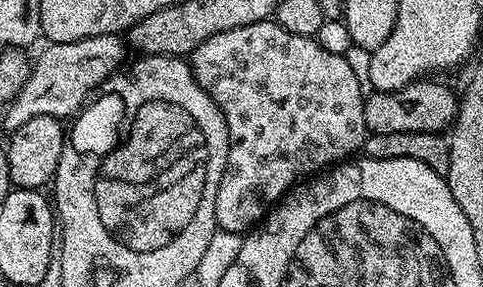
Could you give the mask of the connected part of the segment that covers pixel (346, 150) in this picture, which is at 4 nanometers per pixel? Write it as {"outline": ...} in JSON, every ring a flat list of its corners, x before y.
{"outline":[[266,20,239,28,231,28,227,32,219,32,215,36,203,40,203,44,199,44,199,48,193,50,191,55,193,78,221,109,229,133,229,163,225,166,225,175,219,180,219,192,215,196,215,220,218,230,244,235,264,219,271,207,280,202,286,191,294,184,300,183,302,179,314,172,324,171,326,168,356,155,362,149,367,137,363,120,366,95,359,92,359,80,355,80,355,72,351,72,351,64,347,64,344,53,336,54,335,51,328,50,327,47,320,46,319,43,317,38,295,36,295,32,287,32,275,20]]}

